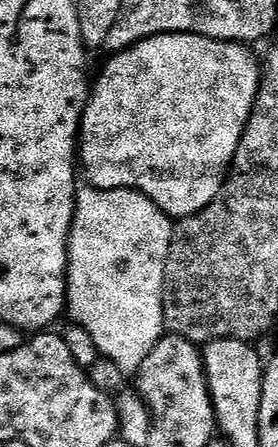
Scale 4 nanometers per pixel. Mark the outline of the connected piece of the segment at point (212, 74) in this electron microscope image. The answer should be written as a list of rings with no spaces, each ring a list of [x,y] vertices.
[[[162,34],[146,38],[135,43],[130,49],[115,53],[102,75],[93,79],[92,89],[88,94],[86,110],[82,114],[82,129],[80,131],[80,166],[86,169],[85,181],[97,190],[135,190],[138,194],[148,196],[172,220],[193,218],[200,214],[206,206],[211,206],[214,197],[226,183],[226,176],[234,164],[234,157],[240,148],[240,140],[244,136],[247,124],[254,111],[258,99],[258,87],[262,85],[262,70],[260,62],[254,59],[253,49],[249,45],[239,45],[236,42],[220,42],[194,34]]]

